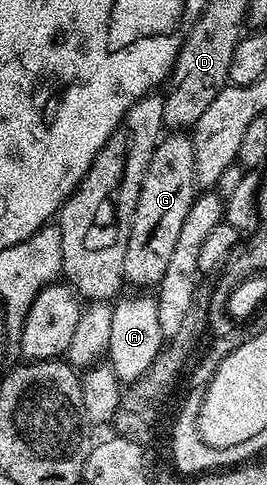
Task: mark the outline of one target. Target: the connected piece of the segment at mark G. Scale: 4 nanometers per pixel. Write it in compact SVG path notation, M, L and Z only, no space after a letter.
M174 132L163 137L146 169L130 225L128 248L124 252L122 276L127 283L157 284L162 281L168 268L168 259L172 257L172 248L176 248L176 239L184 225L184 216L188 216L188 208L195 200L194 143L184 135Z

